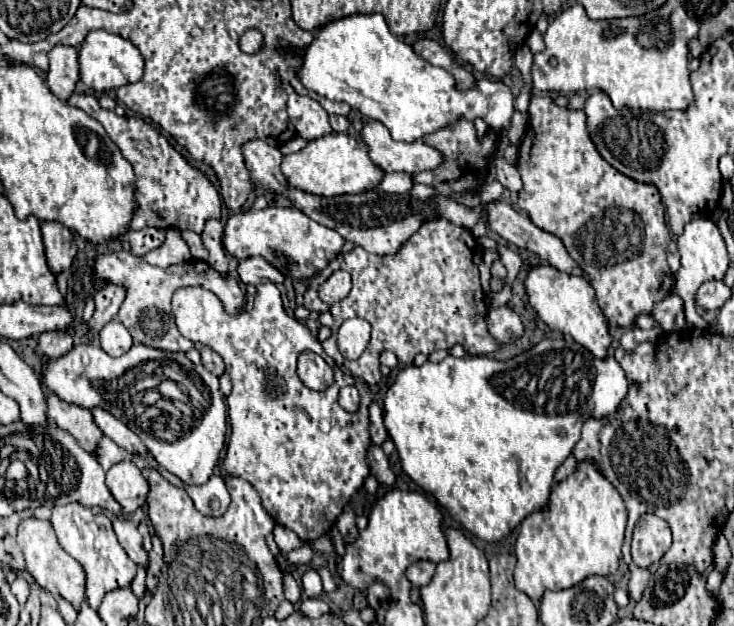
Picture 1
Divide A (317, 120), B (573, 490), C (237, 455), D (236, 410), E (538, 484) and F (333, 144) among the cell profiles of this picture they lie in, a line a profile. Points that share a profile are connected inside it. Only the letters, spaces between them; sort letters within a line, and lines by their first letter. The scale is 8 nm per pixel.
A
B
C D
E
F

